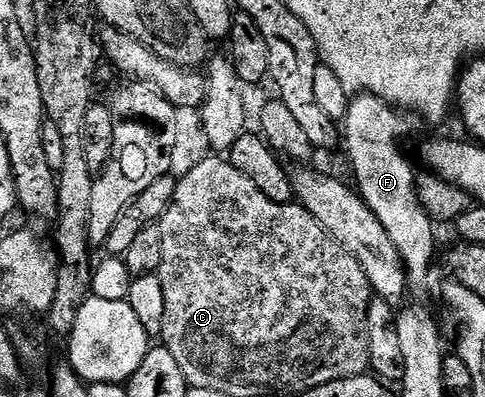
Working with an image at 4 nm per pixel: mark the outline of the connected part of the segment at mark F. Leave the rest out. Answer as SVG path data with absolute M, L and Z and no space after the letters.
M358 94L349 101L348 114L342 123L342 146L348 149L348 158L352 161L355 189L370 212L378 216L382 228L390 232L390 240L394 240L394 248L398 248L408 285L412 288L427 284L432 261L436 258L434 223L416 195L417 171L412 170L411 160L400 147L400 138L406 137L415 128L415 121L415 117L389 102L383 102L378 96Z

